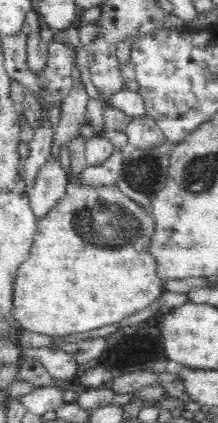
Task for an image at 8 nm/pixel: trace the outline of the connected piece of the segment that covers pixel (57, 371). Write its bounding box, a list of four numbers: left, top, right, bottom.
[18,346,82,384]

